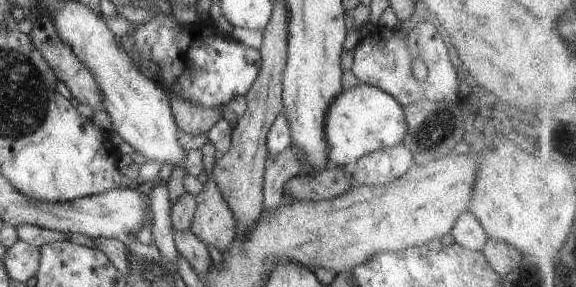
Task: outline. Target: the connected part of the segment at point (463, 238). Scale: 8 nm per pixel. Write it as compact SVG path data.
M469 211L457 217L450 232L455 243L473 251L481 251L489 239L479 219Z

